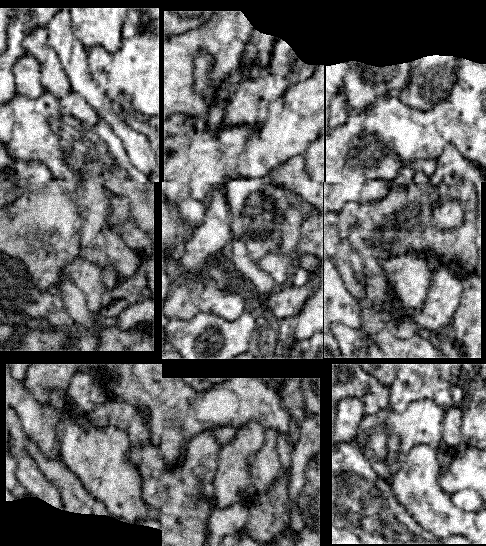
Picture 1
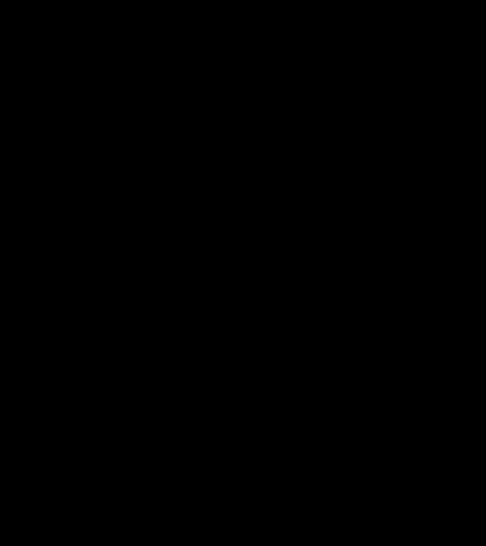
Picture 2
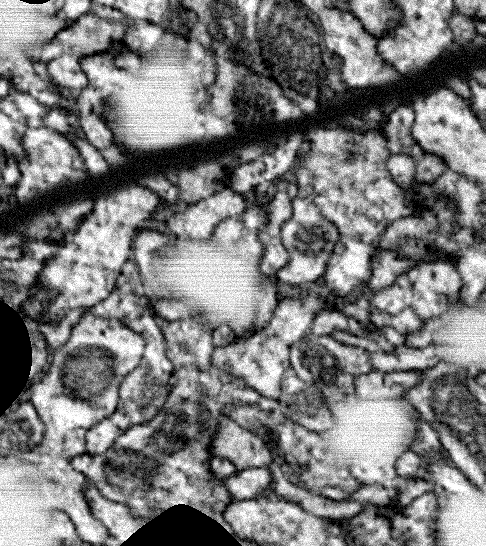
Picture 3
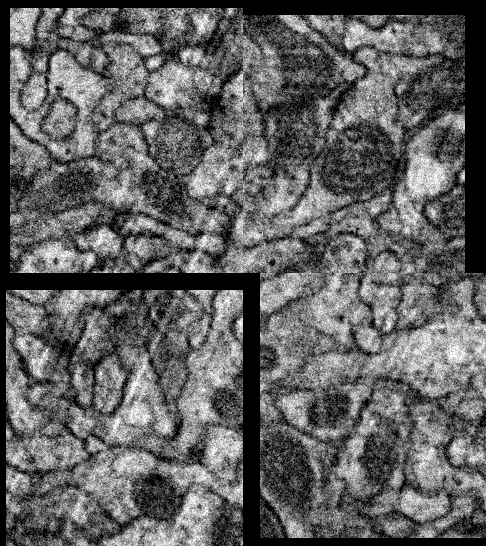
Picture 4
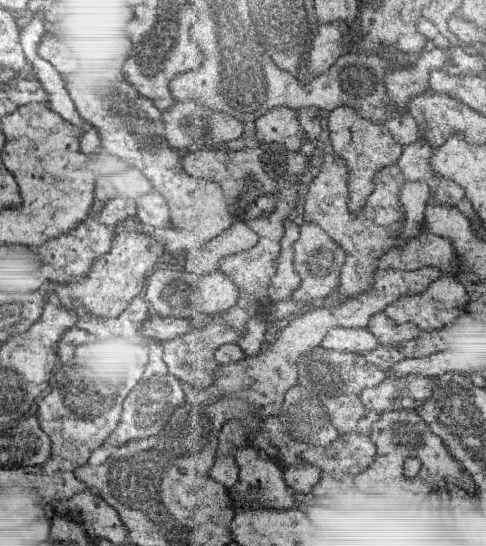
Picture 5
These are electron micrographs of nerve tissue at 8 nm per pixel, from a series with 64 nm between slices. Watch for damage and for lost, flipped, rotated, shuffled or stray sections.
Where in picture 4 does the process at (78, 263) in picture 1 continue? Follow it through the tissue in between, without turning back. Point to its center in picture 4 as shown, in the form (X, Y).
(226, 447)

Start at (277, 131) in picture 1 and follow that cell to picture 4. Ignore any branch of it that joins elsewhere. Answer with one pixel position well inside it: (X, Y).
(344, 259)

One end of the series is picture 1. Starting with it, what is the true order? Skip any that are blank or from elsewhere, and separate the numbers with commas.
1, 3, 5, 4

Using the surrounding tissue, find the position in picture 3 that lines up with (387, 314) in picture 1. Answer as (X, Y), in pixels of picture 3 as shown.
(269, 425)

